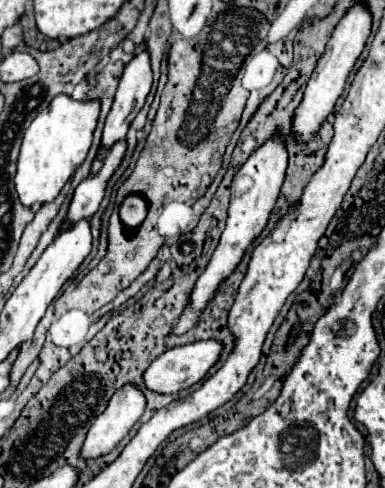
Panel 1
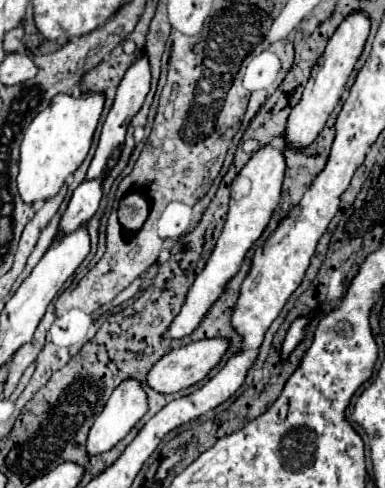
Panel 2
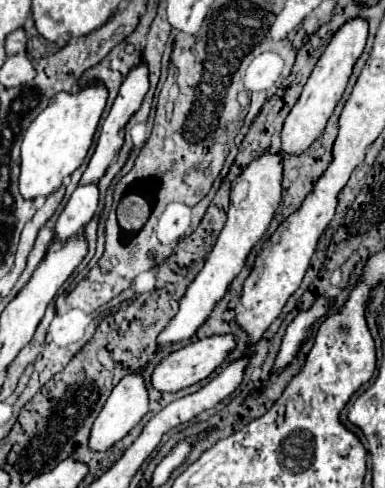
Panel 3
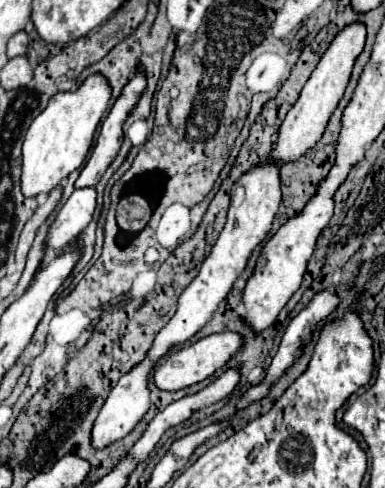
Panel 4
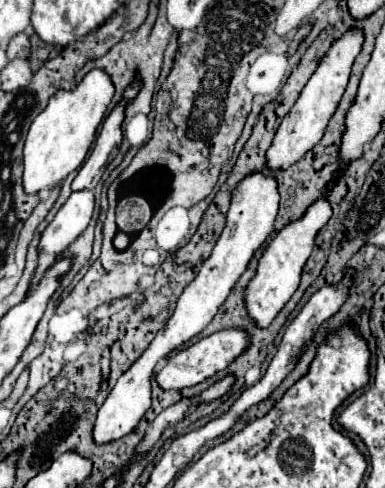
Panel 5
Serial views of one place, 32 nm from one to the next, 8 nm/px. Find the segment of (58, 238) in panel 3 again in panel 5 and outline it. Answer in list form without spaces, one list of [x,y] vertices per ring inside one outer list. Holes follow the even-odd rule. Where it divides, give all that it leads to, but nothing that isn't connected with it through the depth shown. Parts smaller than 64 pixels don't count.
[[[78,190],[58,210],[40,238],[40,252],[62,254],[90,224],[94,212],[94,192]]]

